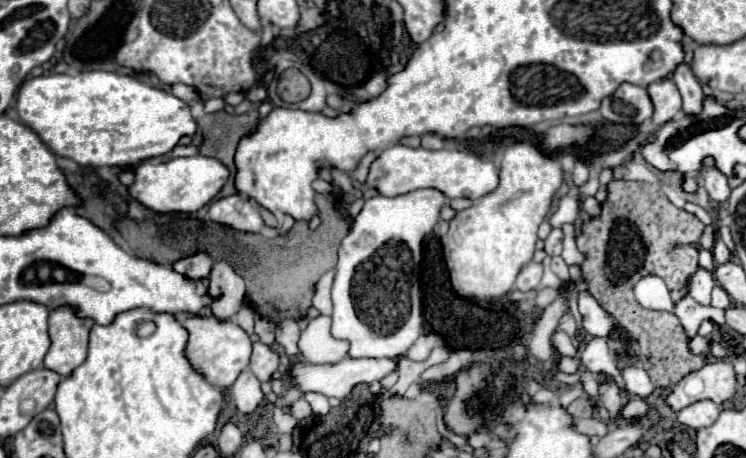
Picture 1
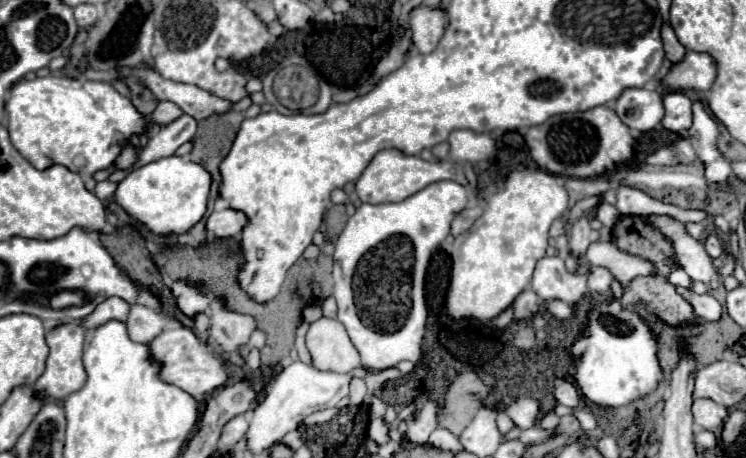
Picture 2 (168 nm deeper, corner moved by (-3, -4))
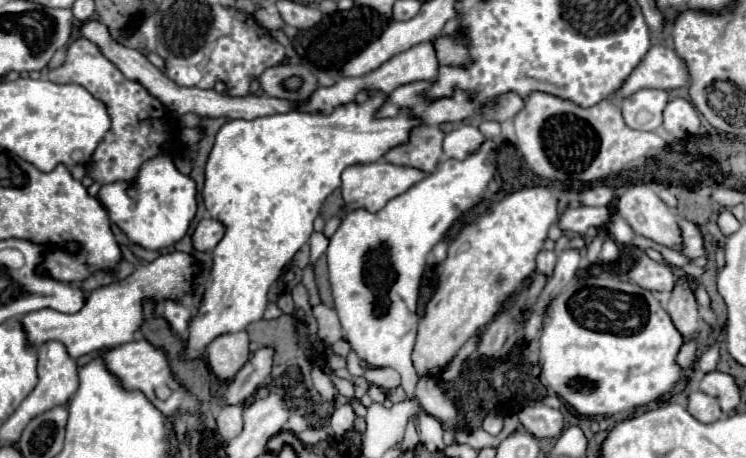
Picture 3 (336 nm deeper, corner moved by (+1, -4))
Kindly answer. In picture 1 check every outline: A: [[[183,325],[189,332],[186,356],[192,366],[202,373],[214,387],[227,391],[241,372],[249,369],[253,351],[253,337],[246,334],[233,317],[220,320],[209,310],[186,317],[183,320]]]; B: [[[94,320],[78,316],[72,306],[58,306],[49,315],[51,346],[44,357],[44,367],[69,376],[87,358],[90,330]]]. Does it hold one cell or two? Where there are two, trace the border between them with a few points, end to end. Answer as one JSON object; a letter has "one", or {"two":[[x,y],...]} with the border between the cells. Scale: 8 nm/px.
{"A":"one","B":"one"}

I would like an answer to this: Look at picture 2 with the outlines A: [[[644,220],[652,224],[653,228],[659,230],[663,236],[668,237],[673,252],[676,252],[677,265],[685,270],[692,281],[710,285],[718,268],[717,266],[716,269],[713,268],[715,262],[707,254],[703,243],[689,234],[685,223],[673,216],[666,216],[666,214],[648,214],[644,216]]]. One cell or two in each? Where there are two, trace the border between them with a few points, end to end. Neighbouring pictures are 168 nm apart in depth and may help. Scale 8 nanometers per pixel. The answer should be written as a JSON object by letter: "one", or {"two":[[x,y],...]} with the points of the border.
{"A":"one"}

